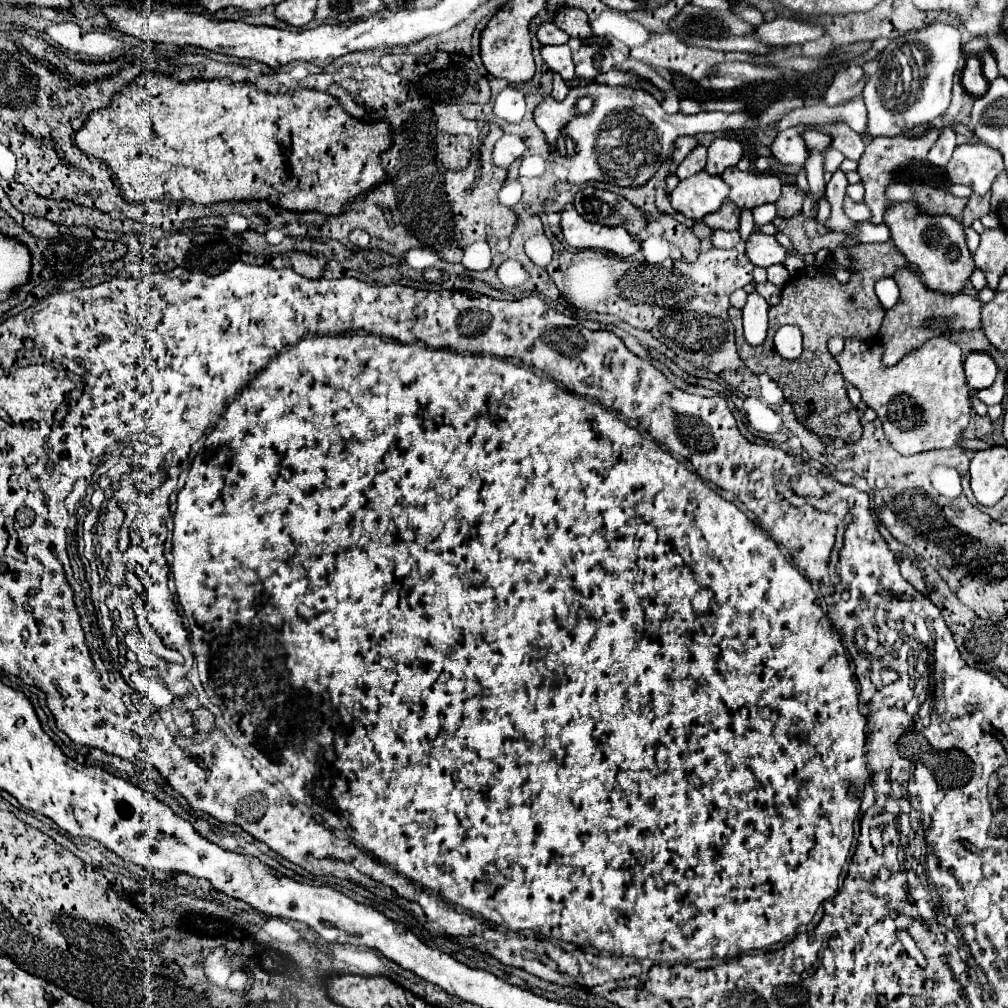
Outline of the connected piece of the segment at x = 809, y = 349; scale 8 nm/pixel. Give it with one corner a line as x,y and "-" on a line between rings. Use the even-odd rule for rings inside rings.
892,242
884,244
860,244
848,248
854,258
852,278
848,284
840,284
828,270
816,274
814,278
800,274
792,278
782,290
782,302
770,308
770,328
762,346
754,348
746,342
742,334
742,310
730,308
730,320
736,328
736,346
744,364
754,374
768,374
784,392
784,398
792,404
796,418
814,434
826,438
840,438
844,442
856,442
862,436
862,422
858,408
850,402
844,376
840,374
838,362
828,352
828,340
836,334
844,338
872,338
878,334
884,308
874,294
874,284
880,278
896,274
906,266
906,258
894,248
-
784,324
800,326
804,334
804,352
798,360
786,360
774,350
774,334

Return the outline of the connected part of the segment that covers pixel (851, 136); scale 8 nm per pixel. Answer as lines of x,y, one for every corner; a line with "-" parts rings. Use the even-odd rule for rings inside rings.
836,122
836,124
826,124
826,126
818,126
818,128
824,128
824,132
828,130
830,136
832,136
832,146
836,150
840,150
846,158
850,160
860,160
866,144
862,140
860,134
856,134
852,128
848,128
846,124
842,122

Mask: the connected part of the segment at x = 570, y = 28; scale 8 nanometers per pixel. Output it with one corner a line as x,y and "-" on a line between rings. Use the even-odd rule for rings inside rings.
562,8
554,16
554,24
564,30
570,38
588,38
592,34
590,22
584,10
580,8

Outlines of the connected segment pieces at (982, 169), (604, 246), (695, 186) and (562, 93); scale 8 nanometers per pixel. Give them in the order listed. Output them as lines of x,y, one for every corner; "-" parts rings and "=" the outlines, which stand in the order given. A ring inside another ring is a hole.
960,144
946,166
954,184
966,184
976,194
986,194
998,174
1006,172
1002,154
984,144
=
576,210
562,212
562,232
566,242
572,248
592,248
592,250
608,250
618,256
632,256
638,252
640,242
632,238
626,228
620,226
602,226
586,222
=
704,170
682,180
670,194
672,208
692,220
704,220
706,214
722,208
726,198
728,184
720,176
710,176
=
556,74
556,76
554,76
554,90
552,90
552,98
558,100
558,102
562,102
562,100
566,98
566,94
568,94
568,86
566,86
564,80

